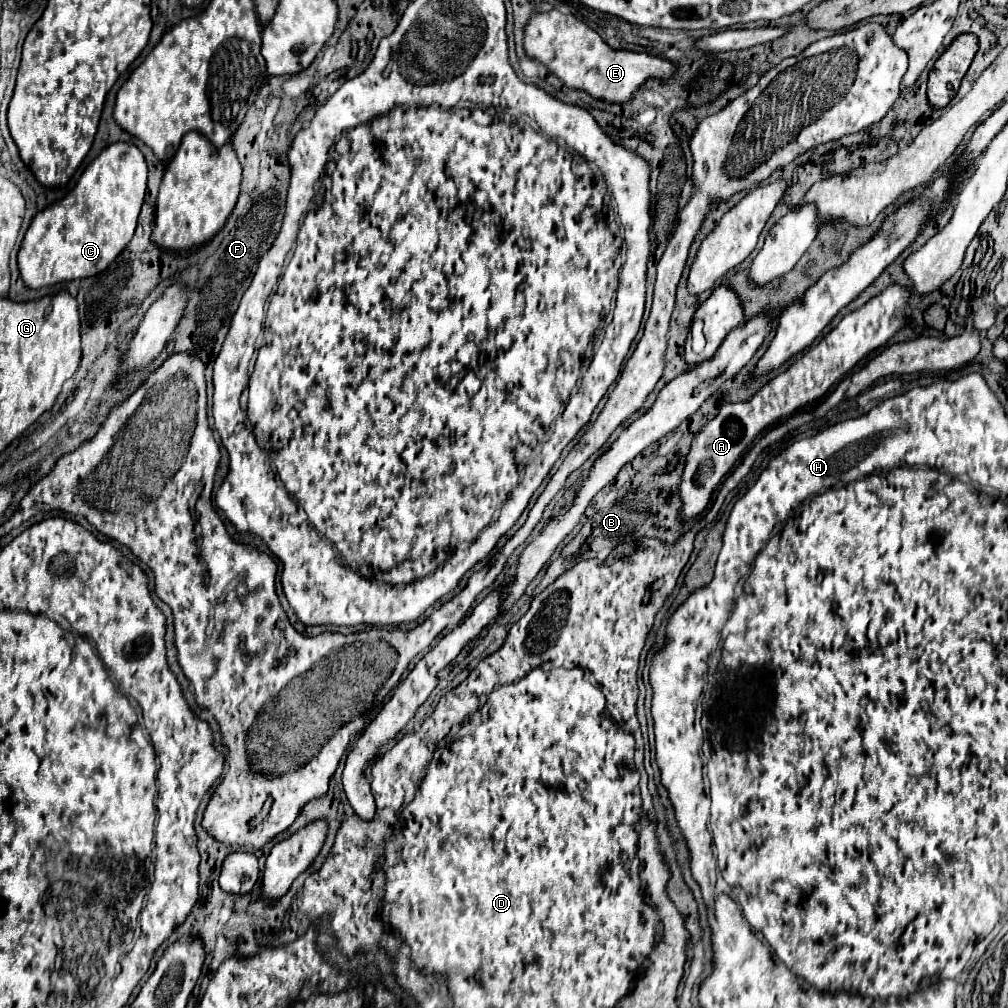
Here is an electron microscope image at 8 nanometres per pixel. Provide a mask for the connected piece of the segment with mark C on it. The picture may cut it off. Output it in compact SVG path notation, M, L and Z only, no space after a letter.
M129 143L107 145L67 197L33 217L17 255L23 283L39 289L101 273L131 241L145 187L147 165L143 153Z

